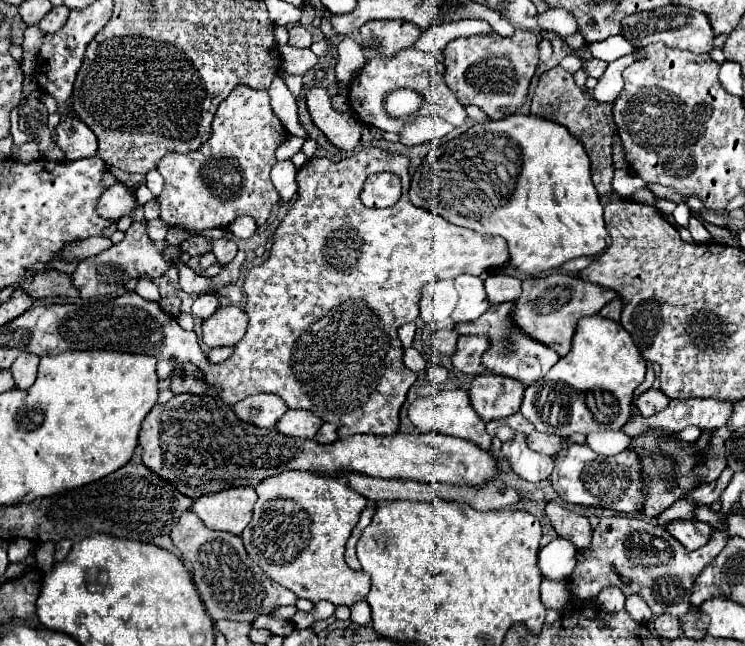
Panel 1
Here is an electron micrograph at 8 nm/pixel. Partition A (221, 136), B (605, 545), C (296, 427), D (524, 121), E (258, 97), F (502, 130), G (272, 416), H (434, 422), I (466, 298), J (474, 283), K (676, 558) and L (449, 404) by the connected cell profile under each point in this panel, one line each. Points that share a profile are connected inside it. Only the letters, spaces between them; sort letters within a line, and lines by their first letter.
A E
B K
C
D F
G
H L
I J

